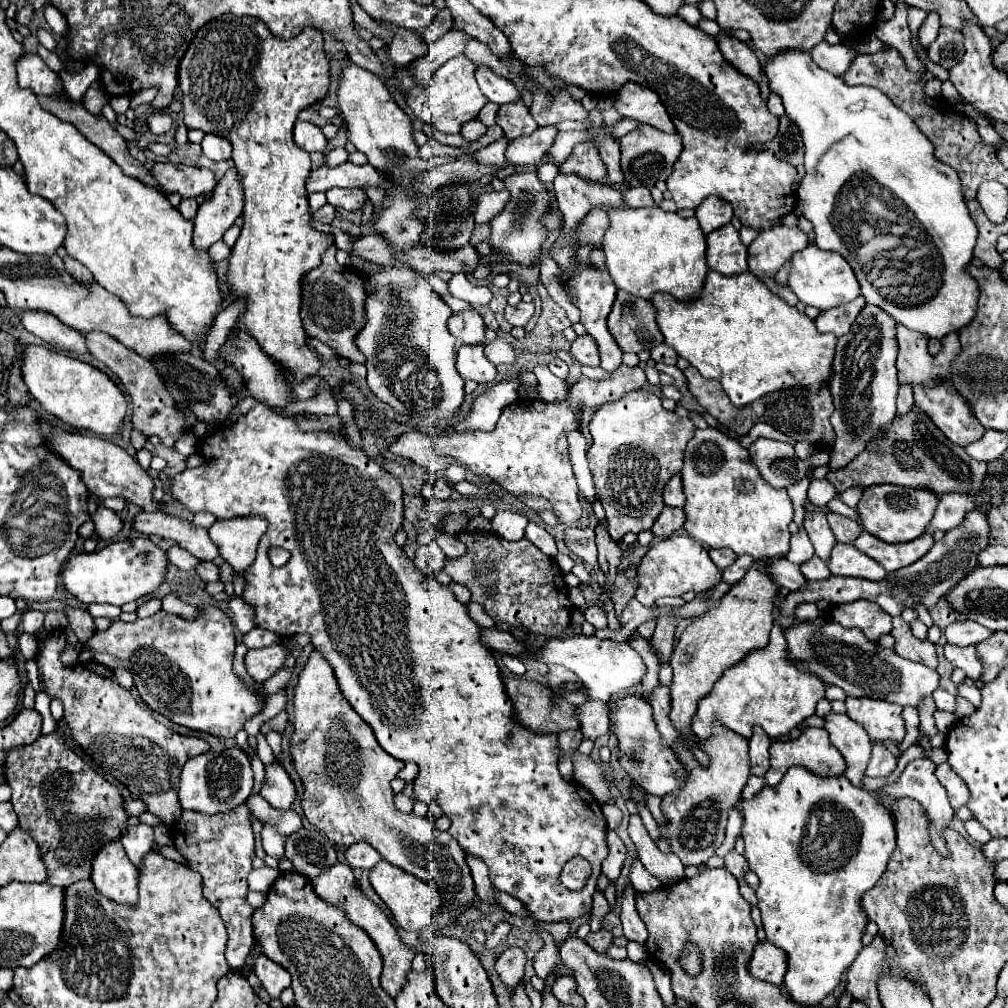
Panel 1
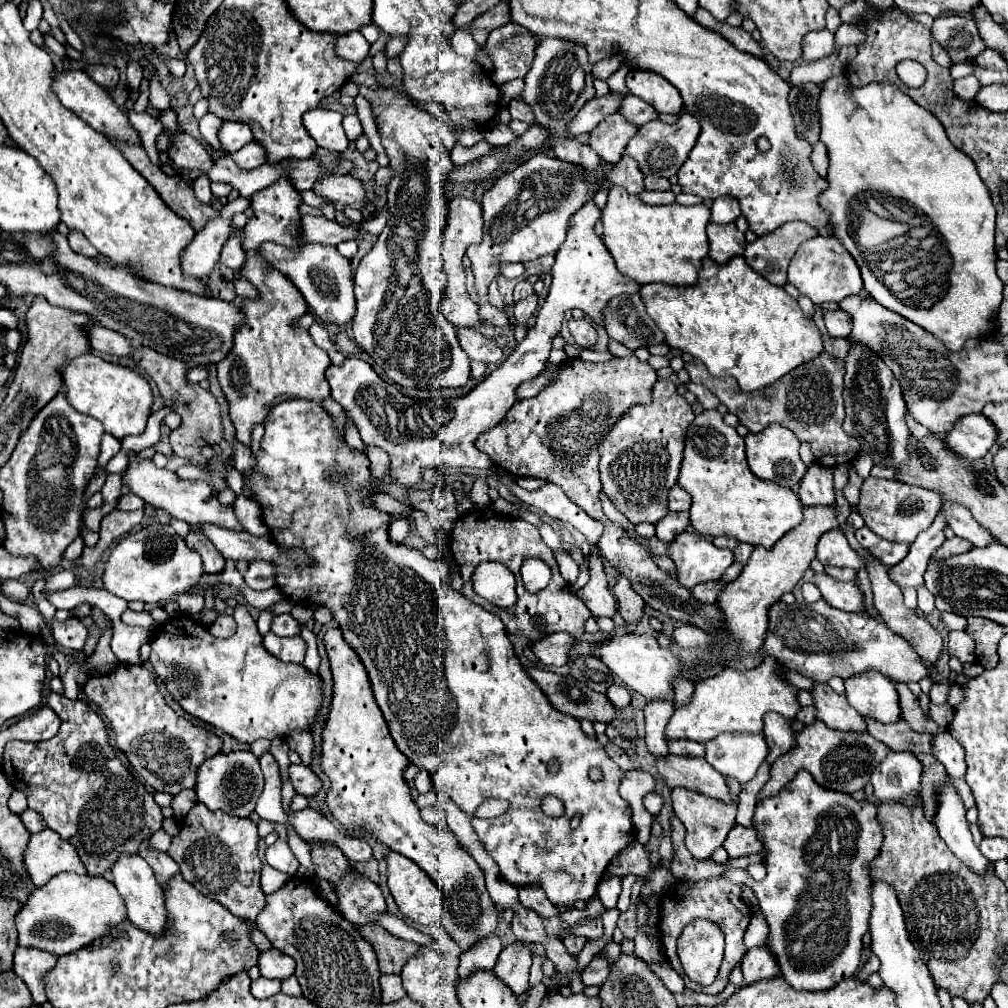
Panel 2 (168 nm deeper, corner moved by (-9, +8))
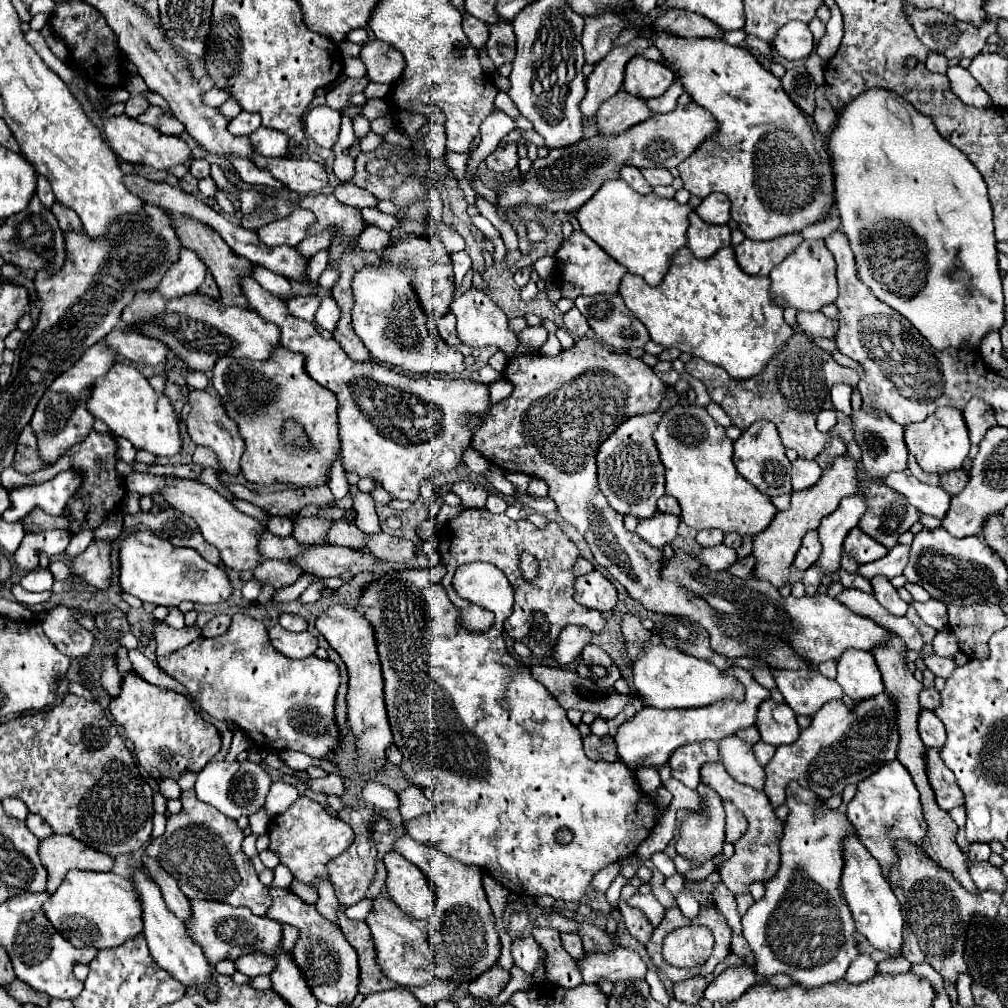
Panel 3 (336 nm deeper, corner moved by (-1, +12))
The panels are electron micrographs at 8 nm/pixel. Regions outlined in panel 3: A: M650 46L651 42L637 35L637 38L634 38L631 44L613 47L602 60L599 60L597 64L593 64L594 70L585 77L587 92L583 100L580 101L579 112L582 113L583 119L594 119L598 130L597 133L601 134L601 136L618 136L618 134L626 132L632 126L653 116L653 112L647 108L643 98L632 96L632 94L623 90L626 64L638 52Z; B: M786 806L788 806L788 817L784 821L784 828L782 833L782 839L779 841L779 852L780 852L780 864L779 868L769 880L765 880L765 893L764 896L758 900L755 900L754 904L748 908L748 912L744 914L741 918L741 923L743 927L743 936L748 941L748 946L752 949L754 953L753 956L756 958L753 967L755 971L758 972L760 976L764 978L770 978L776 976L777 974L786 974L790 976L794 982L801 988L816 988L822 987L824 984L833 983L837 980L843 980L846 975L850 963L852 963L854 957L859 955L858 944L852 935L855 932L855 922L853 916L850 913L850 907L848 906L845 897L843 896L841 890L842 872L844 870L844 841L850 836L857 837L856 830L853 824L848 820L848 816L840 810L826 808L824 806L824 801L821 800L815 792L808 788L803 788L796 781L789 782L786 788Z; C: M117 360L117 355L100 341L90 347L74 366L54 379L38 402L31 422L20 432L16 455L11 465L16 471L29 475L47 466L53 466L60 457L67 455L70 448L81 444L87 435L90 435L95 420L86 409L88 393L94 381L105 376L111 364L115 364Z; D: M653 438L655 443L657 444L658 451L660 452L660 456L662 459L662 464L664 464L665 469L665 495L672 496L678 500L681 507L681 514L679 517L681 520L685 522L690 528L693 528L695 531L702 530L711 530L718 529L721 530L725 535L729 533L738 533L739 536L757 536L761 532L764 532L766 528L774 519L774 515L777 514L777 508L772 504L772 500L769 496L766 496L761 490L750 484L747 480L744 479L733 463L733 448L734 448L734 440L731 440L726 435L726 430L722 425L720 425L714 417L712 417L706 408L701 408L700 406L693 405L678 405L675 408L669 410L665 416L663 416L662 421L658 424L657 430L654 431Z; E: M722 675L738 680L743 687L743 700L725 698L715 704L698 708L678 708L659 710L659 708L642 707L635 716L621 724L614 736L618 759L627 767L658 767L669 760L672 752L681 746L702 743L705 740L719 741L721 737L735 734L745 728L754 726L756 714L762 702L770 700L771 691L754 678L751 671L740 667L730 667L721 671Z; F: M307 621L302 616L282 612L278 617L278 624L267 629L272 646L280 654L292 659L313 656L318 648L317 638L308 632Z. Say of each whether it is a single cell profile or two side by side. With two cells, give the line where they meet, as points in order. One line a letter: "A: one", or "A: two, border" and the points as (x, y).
A: two, border (622, 89), (616, 91), (596, 110), (594, 118)
B: one
C: two, border (29, 424), (36, 439), (37, 455), (47, 465)
D: one
E: one
F: two, border (277, 624), (289, 631), (306, 631)

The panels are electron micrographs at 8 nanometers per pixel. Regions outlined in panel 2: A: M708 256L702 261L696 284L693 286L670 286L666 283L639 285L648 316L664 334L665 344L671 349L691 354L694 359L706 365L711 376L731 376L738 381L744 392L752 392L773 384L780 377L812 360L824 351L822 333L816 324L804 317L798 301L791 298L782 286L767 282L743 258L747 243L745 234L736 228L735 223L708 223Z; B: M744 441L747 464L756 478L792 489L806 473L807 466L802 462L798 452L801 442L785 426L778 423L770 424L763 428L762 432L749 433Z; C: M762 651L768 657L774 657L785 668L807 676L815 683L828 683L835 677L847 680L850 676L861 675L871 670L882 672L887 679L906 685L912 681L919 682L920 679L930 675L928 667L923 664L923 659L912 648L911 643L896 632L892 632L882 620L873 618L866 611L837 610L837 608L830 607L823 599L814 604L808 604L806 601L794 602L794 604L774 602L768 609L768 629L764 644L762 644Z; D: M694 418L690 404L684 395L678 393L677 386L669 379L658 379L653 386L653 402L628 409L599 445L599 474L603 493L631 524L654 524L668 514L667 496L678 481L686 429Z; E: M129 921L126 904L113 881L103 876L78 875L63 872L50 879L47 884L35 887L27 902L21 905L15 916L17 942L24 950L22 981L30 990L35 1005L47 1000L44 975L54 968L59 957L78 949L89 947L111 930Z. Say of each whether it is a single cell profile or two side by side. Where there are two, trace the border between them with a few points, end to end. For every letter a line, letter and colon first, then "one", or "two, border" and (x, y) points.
A: two, border (707, 256), (719, 263), (726, 262), (734, 255), (742, 256)
B: one
C: one
D: one
E: two, border (32, 947), (52, 951), (59, 956)

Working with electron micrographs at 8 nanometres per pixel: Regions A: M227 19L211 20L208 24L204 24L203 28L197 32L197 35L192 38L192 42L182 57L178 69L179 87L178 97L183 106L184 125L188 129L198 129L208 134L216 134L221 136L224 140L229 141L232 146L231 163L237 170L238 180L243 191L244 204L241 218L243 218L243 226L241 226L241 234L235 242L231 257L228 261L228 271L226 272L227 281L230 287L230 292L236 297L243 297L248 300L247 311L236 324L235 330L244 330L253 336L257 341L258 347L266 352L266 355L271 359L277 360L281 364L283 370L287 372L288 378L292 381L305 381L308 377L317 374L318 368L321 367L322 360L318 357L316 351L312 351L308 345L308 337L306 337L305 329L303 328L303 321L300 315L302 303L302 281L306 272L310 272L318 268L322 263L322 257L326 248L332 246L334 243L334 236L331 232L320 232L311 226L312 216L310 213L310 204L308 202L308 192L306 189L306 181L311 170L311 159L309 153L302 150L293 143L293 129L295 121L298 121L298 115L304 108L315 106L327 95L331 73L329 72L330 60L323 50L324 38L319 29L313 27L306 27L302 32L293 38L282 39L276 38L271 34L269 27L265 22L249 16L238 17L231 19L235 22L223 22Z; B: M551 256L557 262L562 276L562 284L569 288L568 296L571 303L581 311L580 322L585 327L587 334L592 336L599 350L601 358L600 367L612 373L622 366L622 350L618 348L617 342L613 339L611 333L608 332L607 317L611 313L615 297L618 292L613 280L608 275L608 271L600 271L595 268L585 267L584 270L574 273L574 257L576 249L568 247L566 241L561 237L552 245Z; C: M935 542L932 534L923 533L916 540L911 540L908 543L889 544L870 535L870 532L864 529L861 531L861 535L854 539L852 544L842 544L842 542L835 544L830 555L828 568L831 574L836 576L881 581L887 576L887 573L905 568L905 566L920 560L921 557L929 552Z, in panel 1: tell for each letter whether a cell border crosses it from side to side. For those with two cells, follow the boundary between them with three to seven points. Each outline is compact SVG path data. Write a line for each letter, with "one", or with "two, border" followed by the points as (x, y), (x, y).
A: one
B: one
C: two, border (851, 545), (870, 556), (887, 572)

